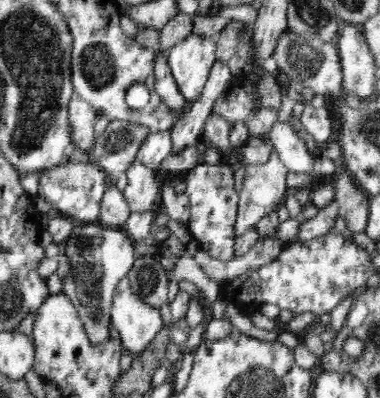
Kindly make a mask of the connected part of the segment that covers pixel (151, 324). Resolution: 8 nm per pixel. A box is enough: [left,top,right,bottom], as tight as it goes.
[111,277,163,357]

